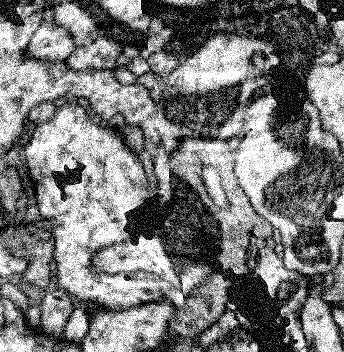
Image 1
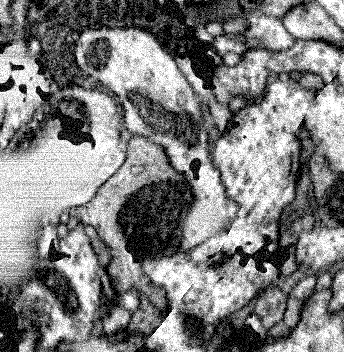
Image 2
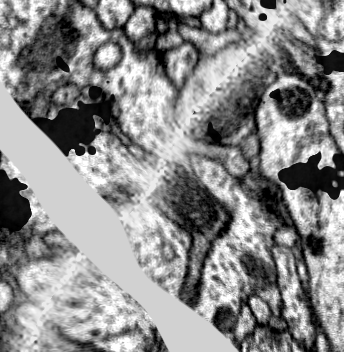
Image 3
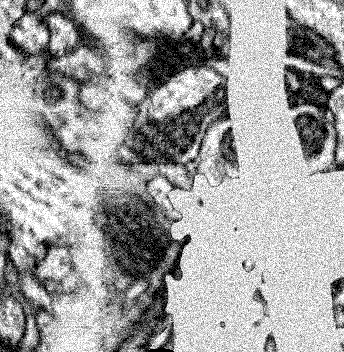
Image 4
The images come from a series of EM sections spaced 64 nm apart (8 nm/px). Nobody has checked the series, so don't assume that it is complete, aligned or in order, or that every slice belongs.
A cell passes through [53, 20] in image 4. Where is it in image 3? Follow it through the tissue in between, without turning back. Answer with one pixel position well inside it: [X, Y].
[115, 8]

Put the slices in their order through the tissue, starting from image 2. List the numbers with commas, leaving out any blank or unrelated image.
2, 1, 4, 3

